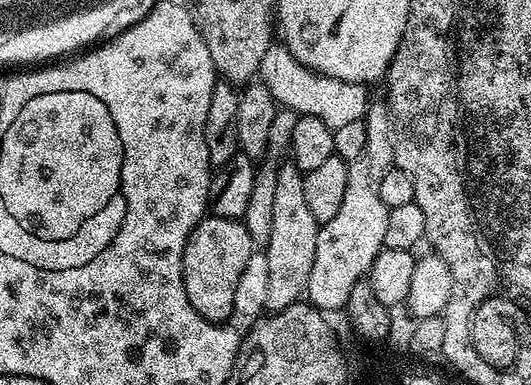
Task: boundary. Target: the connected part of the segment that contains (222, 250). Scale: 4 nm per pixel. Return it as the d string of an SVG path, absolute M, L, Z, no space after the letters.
M207 214L189 234L183 251L183 285L189 306L201 318L227 322L235 308L235 295L243 280L243 271L251 260L253 245L243 220L217 218Z

